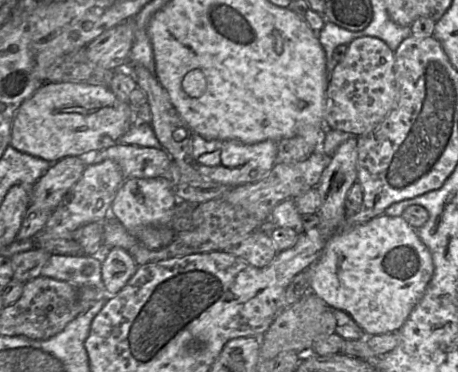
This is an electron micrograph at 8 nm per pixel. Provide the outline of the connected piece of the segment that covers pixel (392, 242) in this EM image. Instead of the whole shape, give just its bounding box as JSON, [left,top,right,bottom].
[308,214,434,337]

